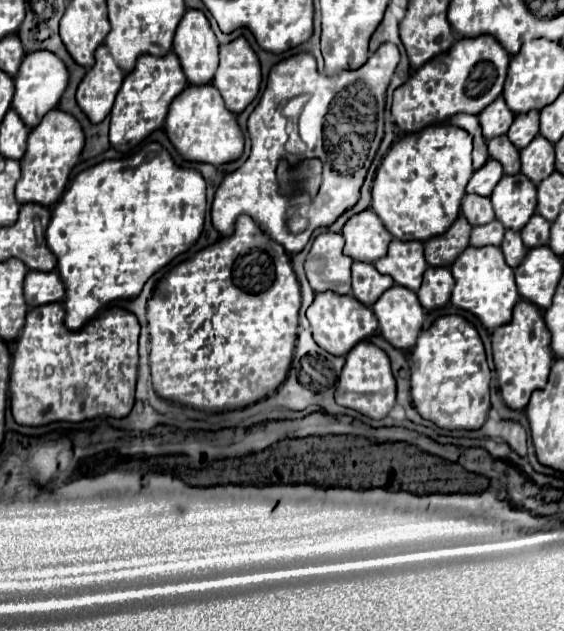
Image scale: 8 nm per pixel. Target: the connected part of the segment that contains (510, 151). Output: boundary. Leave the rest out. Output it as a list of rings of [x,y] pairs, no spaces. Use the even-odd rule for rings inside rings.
[[[499,135],[499,137],[491,139],[487,145],[489,145],[489,155],[503,165],[503,171],[505,171],[507,175],[517,175],[517,173],[519,173],[519,169],[521,169],[519,151],[517,151],[517,147],[507,139],[507,135]]]

